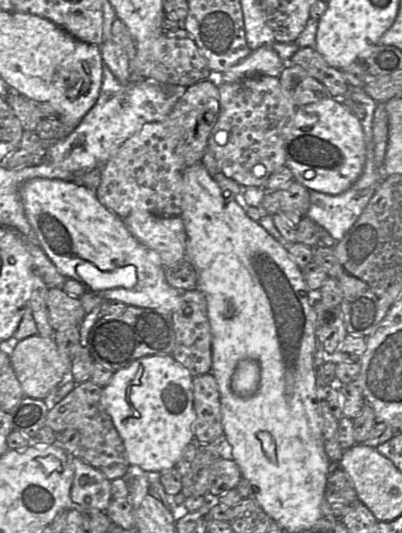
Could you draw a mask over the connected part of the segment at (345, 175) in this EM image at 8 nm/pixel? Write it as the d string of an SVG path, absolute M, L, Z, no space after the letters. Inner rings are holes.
M329 96L316 103L297 107L284 127L284 140L285 164L293 173L294 181L301 183L309 190L329 195L339 195L353 185L364 169L366 147L361 121L347 108L342 98Z

